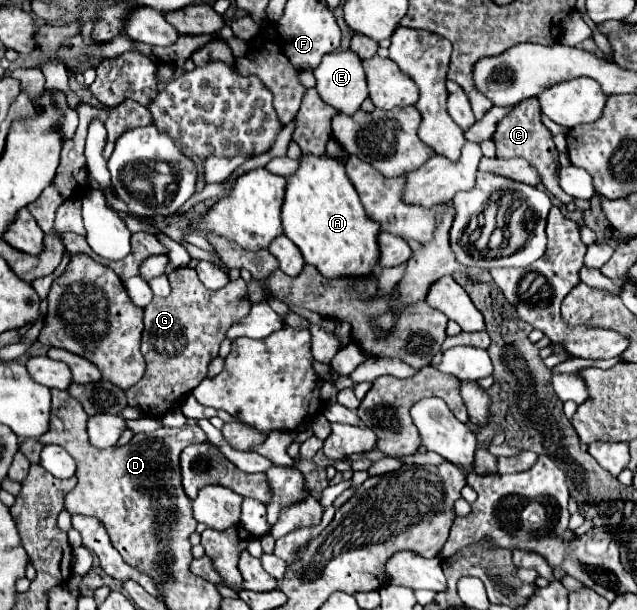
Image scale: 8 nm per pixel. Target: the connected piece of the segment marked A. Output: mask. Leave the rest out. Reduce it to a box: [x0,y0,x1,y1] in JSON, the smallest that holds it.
[282,153,380,277]

